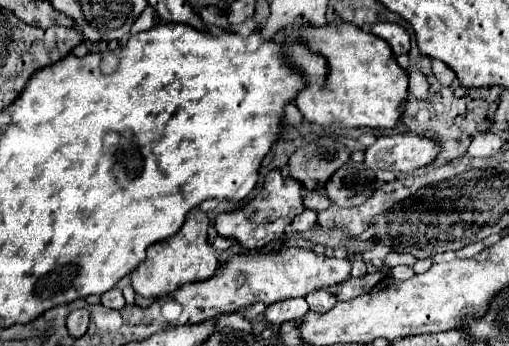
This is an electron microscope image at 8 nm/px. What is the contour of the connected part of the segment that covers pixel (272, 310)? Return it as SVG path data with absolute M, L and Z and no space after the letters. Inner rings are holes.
M285 299L285 301L277 301L277 303L269 305L265 311L265 319L271 325L281 325L285 321L293 321L299 327L303 323L303 317L307 311L309 311L309 305L305 299Z

